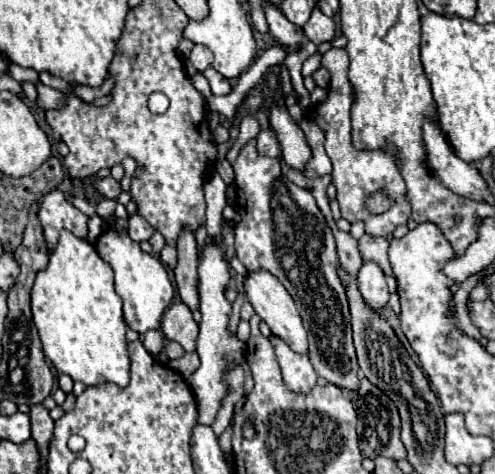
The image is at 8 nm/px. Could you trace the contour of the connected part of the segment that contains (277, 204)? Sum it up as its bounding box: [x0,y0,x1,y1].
[234,140,360,390]

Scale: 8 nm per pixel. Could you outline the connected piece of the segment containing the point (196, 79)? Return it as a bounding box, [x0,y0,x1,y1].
[191,73,212,98]

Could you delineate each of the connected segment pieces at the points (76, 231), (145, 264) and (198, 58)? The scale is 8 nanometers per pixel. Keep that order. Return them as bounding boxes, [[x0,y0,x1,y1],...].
[[38,190,88,254],[96,230,174,334],[188,44,212,72]]

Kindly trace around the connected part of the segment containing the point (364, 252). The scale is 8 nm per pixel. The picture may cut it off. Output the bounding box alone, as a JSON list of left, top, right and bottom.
[358,234,392,276]

